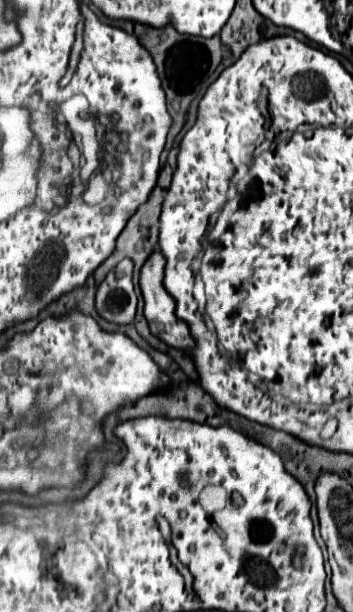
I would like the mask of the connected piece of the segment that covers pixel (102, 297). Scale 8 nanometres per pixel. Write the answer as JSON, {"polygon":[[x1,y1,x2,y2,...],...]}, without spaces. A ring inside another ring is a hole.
{"polygon":[[125,258,97,290,97,314,111,324,129,324,135,318,137,296,133,288,133,262]]}

